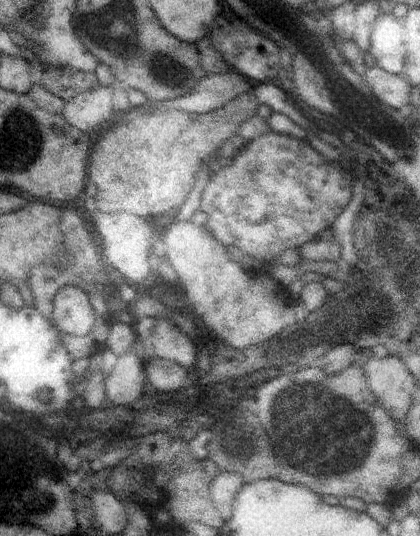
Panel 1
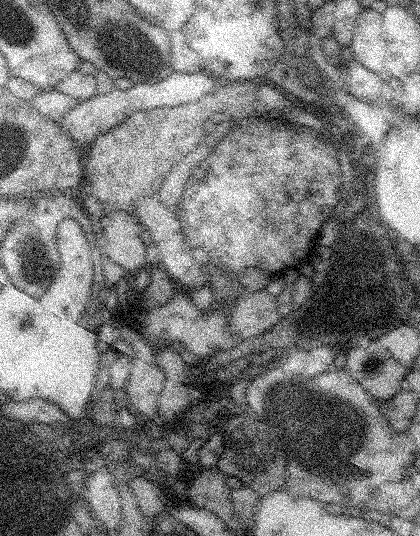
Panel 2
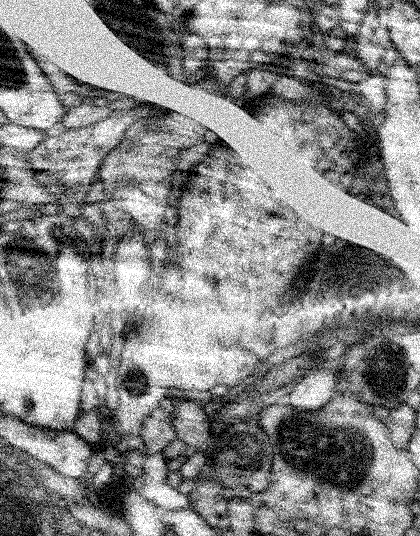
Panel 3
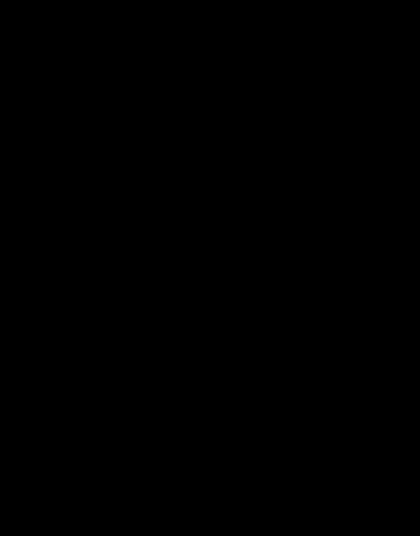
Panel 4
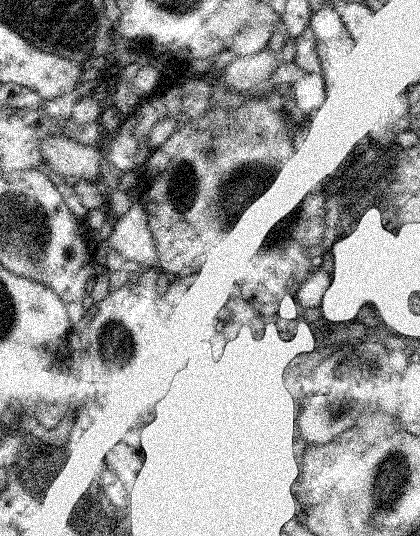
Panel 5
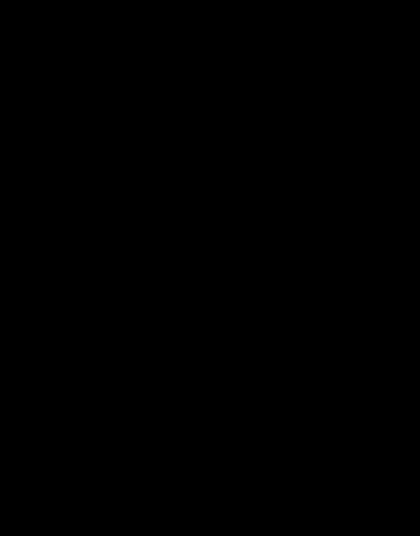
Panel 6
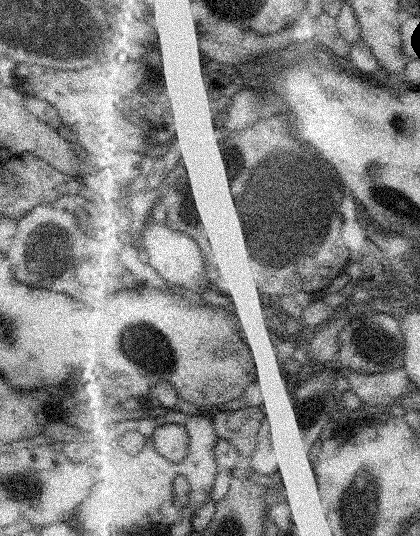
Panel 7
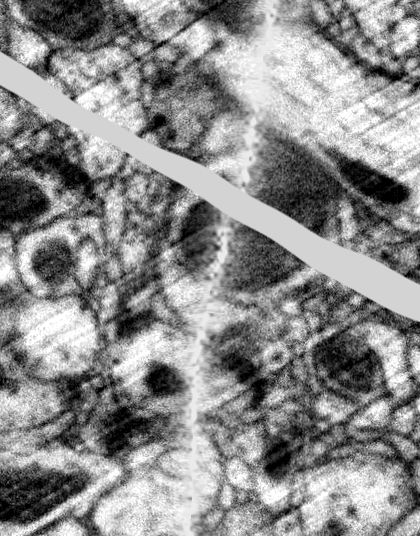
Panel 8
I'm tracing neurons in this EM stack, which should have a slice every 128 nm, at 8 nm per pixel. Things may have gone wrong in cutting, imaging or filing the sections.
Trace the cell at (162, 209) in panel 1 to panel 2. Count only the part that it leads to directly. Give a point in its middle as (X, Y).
(133, 162)

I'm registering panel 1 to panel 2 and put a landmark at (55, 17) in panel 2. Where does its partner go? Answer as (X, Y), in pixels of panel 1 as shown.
(67, 23)

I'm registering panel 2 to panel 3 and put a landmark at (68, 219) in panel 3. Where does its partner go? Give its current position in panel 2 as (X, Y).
(73, 198)

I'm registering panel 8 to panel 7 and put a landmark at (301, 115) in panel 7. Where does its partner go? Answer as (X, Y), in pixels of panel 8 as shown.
(296, 103)

